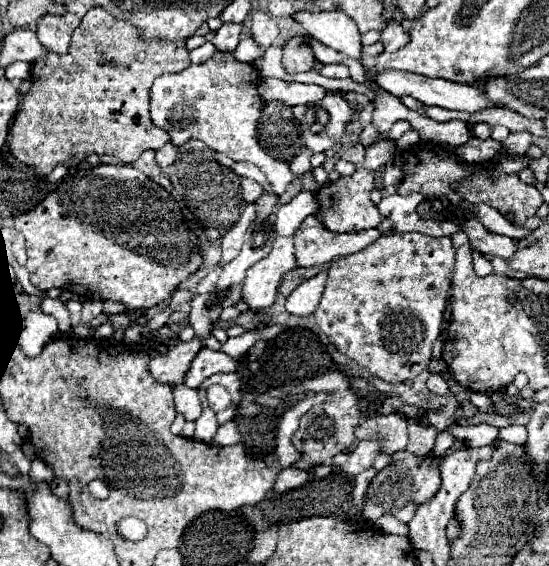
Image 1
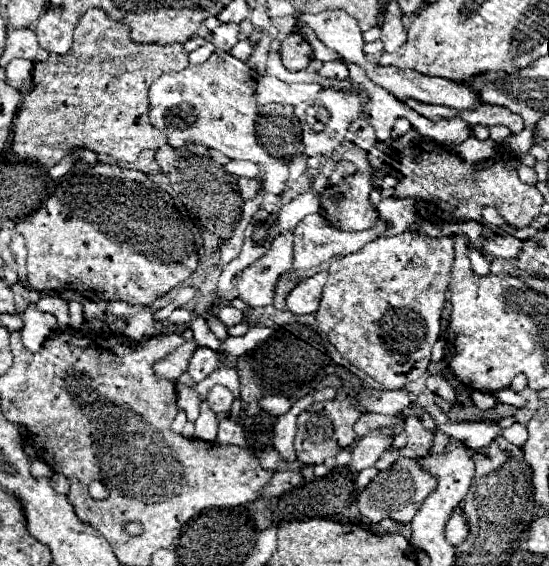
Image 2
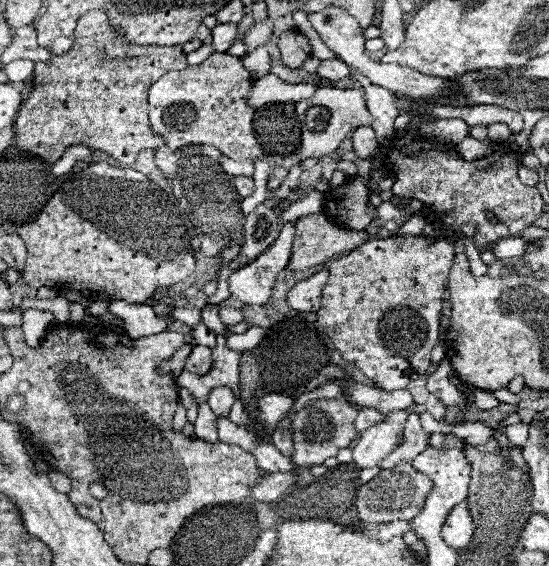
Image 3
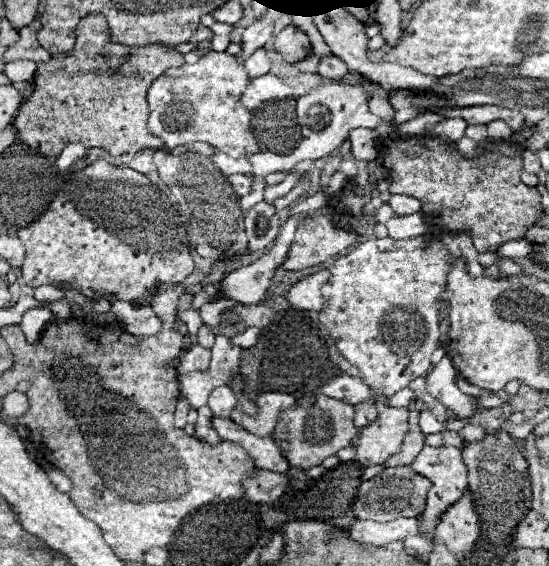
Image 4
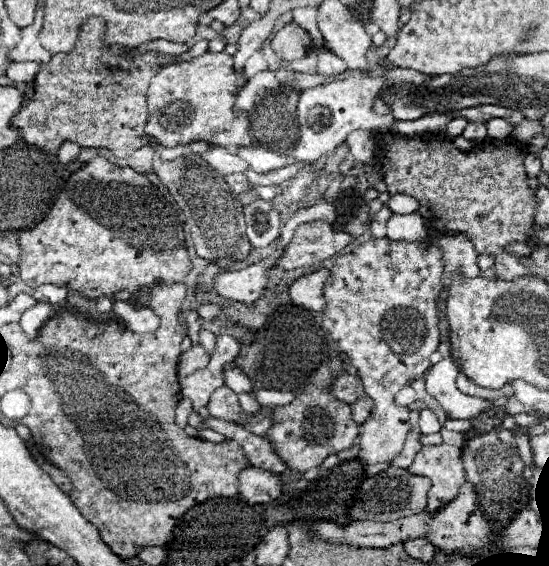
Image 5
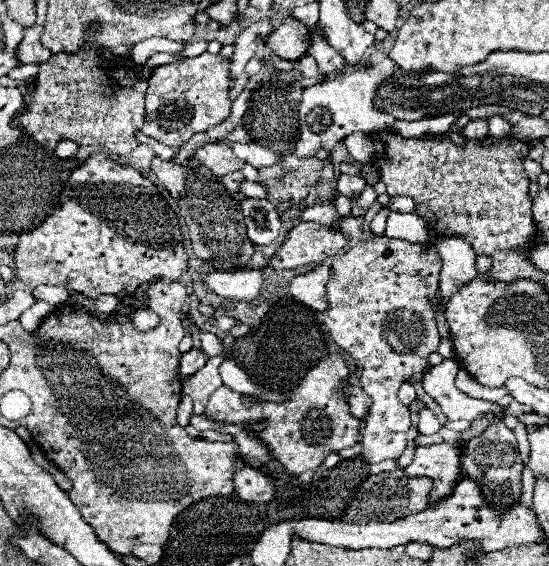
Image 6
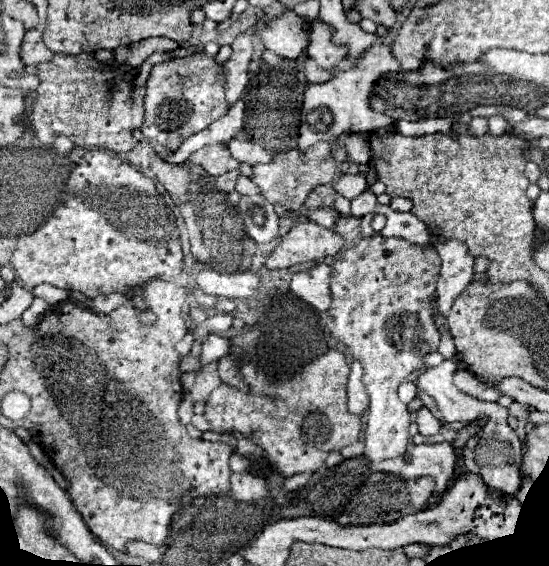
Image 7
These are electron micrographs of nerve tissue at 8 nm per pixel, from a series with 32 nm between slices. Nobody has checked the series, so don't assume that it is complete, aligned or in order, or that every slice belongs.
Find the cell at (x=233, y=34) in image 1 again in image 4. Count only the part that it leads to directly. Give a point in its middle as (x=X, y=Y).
(x=222, y=33)

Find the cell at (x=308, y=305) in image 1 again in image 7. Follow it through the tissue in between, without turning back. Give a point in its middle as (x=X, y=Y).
(x=313, y=287)

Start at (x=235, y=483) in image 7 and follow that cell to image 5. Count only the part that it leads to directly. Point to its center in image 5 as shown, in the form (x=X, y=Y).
(x=257, y=486)

